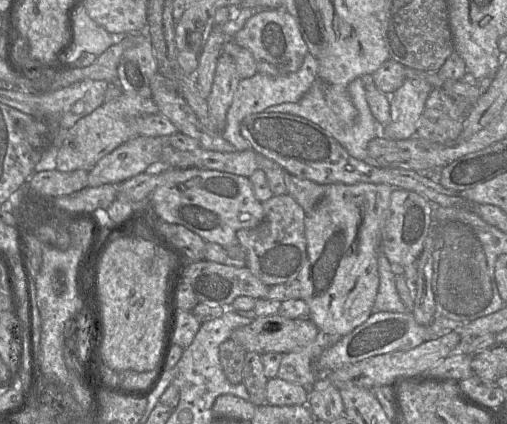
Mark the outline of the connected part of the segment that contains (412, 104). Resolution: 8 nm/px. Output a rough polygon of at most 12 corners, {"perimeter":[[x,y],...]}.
{"perimeter":[[406,78],[389,95],[391,140],[414,137],[431,89]]}

